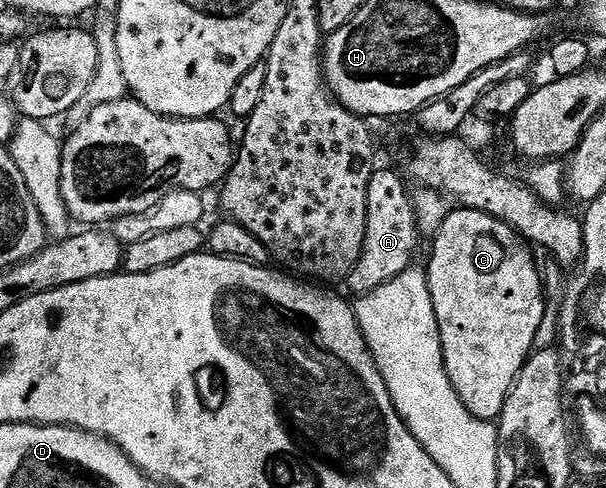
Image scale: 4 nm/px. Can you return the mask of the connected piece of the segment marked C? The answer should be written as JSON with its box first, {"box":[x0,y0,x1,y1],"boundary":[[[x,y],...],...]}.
{"box":[425,208,547,422],"boundary":[[[452,208],[433,235],[433,241],[431,263],[426,265],[425,272],[429,295],[433,295],[433,311],[437,311],[445,371],[467,410],[477,419],[494,422],[501,415],[505,399],[533,352],[533,339],[537,339],[541,319],[547,313],[543,273],[535,266],[532,246],[519,232],[501,219],[481,211]]]}

